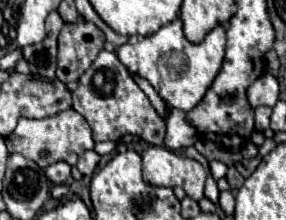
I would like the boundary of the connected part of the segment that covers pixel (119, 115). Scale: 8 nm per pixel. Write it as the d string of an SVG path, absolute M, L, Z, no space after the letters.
M103 50L93 62L93 66L79 78L77 90L73 92L73 110L89 122L95 142L117 140L123 134L137 134L155 146L161 146L165 140L167 118L157 114L149 98L133 82L115 52Z

